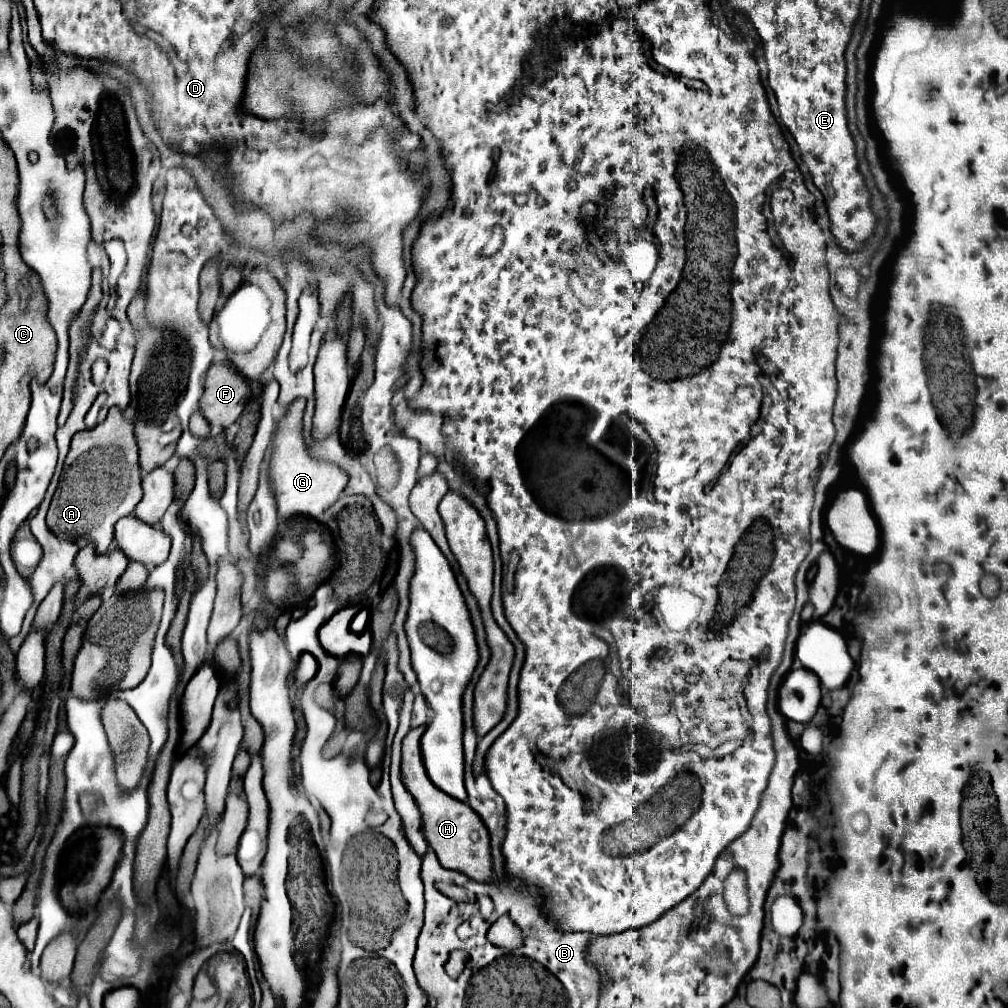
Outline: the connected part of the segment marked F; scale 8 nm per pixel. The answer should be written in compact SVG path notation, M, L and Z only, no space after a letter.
M217 363L205 375L205 391L199 411L211 427L227 429L235 423L251 397L249 383L229 365Z

